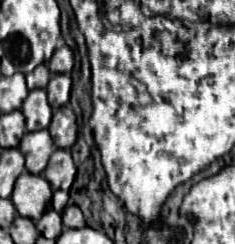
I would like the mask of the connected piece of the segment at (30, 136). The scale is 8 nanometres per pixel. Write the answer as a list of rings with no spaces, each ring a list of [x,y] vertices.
[[[39,130],[39,132],[27,132],[19,144],[19,150],[23,152],[27,160],[27,170],[31,174],[41,174],[55,150],[55,144],[49,136],[49,130]]]

